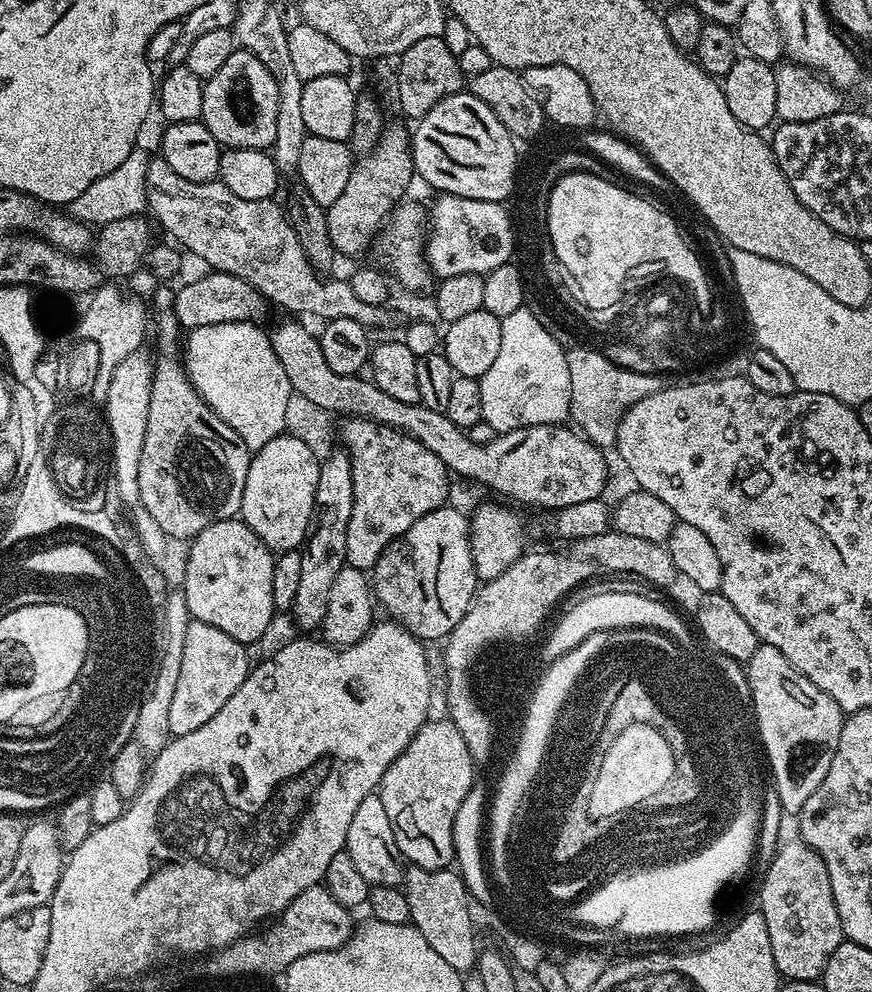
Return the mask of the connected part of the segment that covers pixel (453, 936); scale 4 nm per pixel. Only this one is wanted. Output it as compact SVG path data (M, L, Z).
M411 865L405 869L402 885L404 897L410 907L410 922L422 934L426 942L454 970L466 974L475 969L478 947L474 938L472 926L472 907L469 893L459 873L452 868L430 871L425 868Z

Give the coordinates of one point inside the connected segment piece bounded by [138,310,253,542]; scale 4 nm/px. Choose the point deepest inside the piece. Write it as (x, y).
(193, 469)

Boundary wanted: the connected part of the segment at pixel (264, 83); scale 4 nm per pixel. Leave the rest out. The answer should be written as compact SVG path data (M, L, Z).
M234 50L218 70L204 80L200 120L225 149L271 149L278 130L278 82L254 54Z

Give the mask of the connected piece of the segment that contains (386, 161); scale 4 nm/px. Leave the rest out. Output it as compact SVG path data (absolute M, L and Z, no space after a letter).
M389 123L378 138L378 144L374 146L374 150L370 150L370 154L359 157L358 162L353 163L350 182L346 182L346 190L342 190L341 196L326 209L330 240L341 257L356 256L371 246L372 235L376 231L377 235L385 227L394 209L405 199L404 191L411 186L412 180L414 181L414 169L412 166L412 137L409 129L404 129L400 124Z

